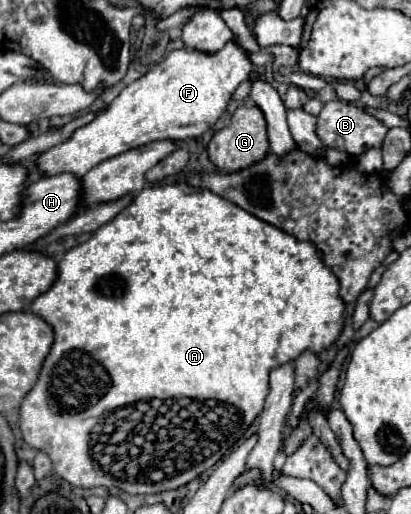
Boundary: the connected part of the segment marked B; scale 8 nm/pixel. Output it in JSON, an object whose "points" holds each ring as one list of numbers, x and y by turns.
{"points":[[345,100,327,102,319,114,319,120,317,120,317,136,323,140,323,144,331,146,331,148,345,150,351,156,361,156,369,148,381,148,387,130,389,128,383,122,365,114,359,104,351,104]]}

